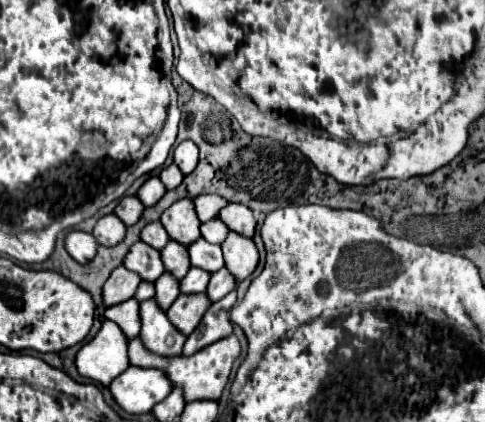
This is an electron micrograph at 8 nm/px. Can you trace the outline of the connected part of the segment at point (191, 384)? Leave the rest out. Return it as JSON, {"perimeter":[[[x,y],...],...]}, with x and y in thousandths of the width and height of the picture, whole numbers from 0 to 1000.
{"perimeter":[[[478,791],[470,801],[458,801],[416,829],[408,829],[404,839],[396,844],[330,844],[313,829],[305,829],[293,810],[289,796],[272,801],[268,806],[268,820],[264,820],[264,848],[268,848],[268,863],[276,867],[293,867],[293,872],[330,872],[346,886],[346,896],[355,896],[355,910],[359,915],[379,915],[379,938],[384,938],[384,953],[400,953],[400,948],[449,948],[470,910],[470,896],[474,896],[474,882],[478,882],[478,867],[487,858],[487,848],[495,844],[499,825],[495,825],[495,810],[491,801]]]}

